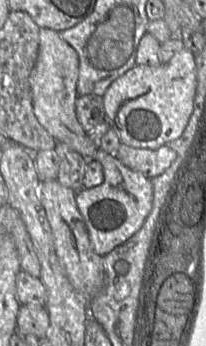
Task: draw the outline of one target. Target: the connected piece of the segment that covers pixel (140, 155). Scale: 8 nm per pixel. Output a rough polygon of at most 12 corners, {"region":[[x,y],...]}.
{"region":[[121,143],[116,156],[152,179],[171,166],[168,145],[147,149]]}

